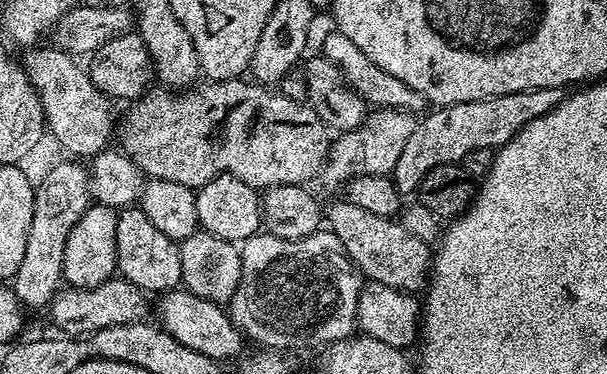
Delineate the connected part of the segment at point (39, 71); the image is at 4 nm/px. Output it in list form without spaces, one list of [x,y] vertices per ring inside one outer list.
[[[57,47],[25,50],[24,68],[32,87],[38,93],[46,116],[49,136],[54,136],[75,158],[93,159],[115,140],[116,117],[111,98],[101,93],[92,83],[89,72],[77,65],[75,58]]]

